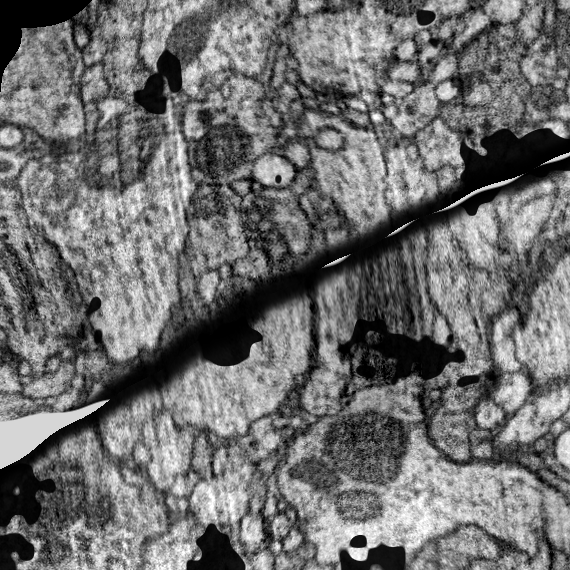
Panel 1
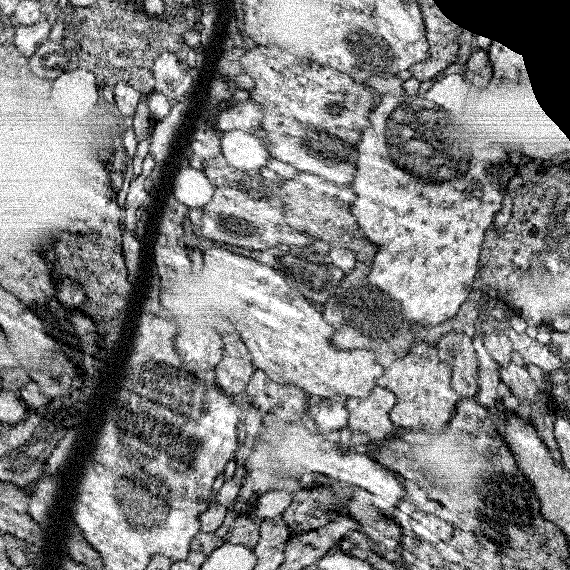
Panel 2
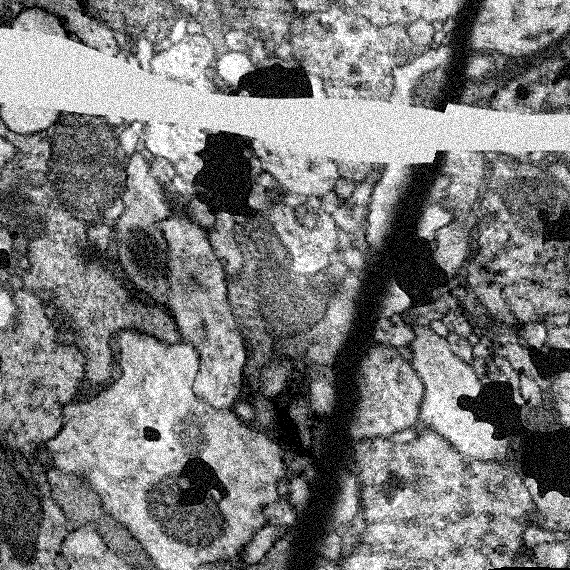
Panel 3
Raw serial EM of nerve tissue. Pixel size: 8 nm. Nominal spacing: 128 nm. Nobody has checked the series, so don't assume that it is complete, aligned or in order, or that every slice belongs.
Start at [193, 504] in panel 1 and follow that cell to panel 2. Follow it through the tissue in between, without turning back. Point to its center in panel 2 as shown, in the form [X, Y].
[308, 452]

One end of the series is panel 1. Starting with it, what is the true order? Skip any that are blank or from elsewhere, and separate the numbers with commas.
1, 2, 3

